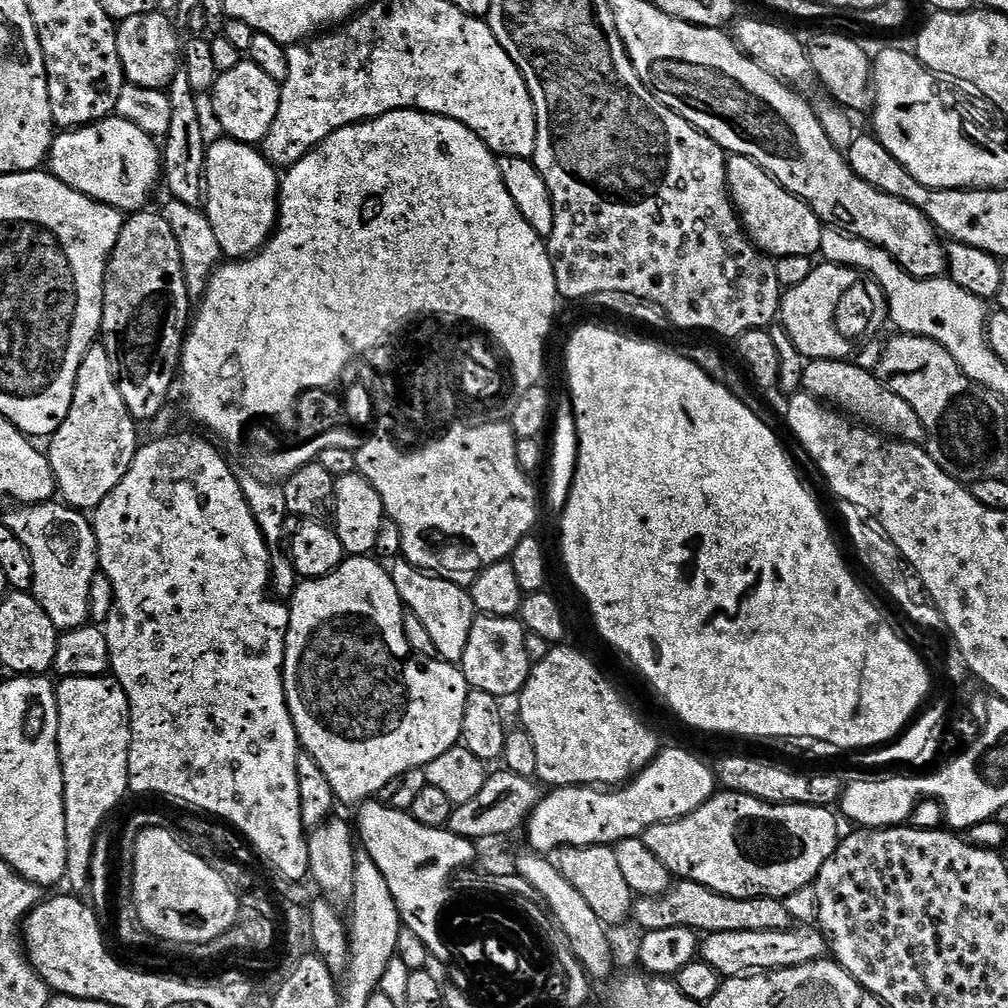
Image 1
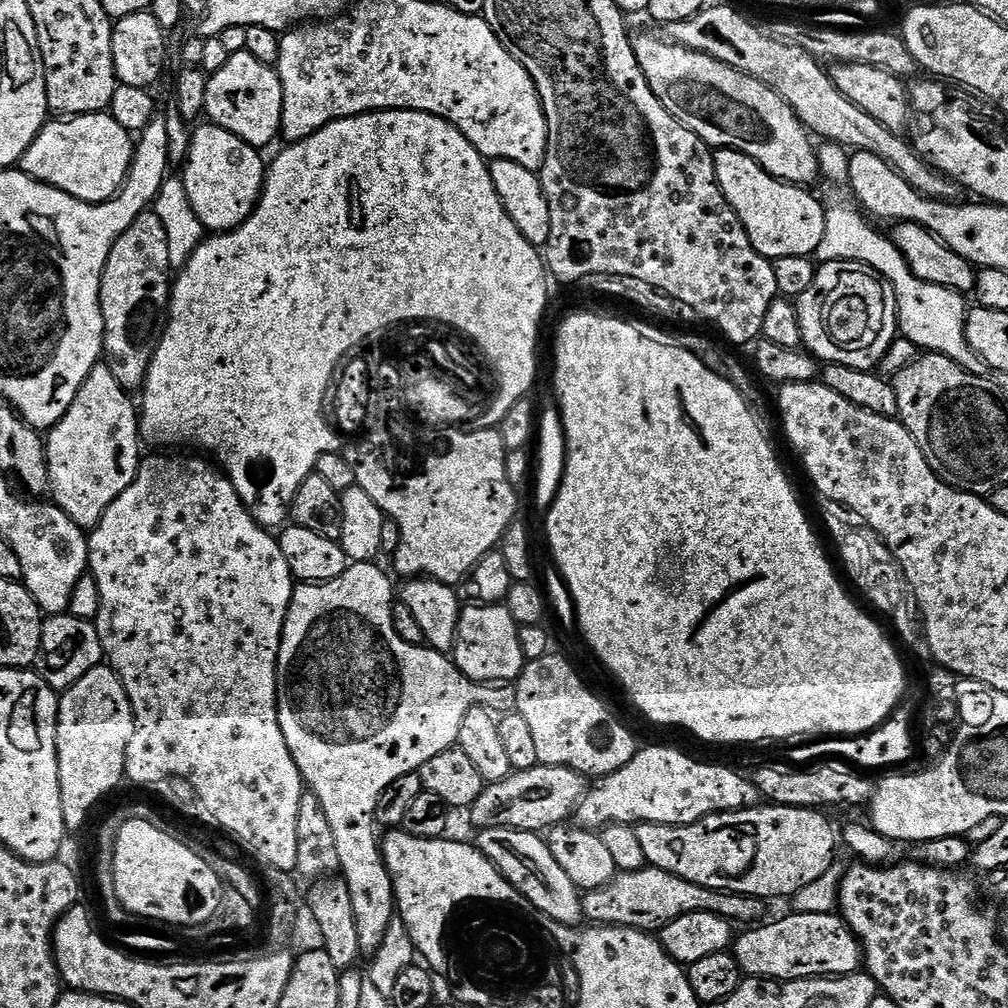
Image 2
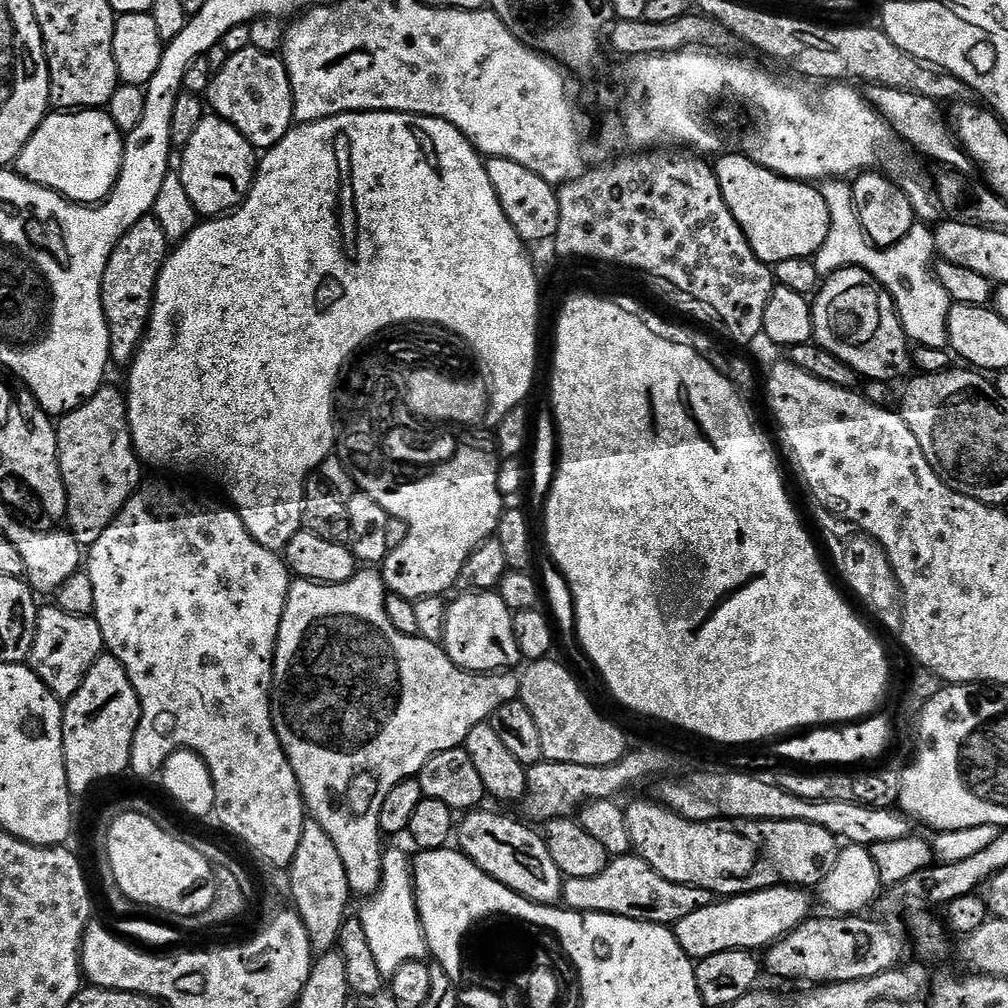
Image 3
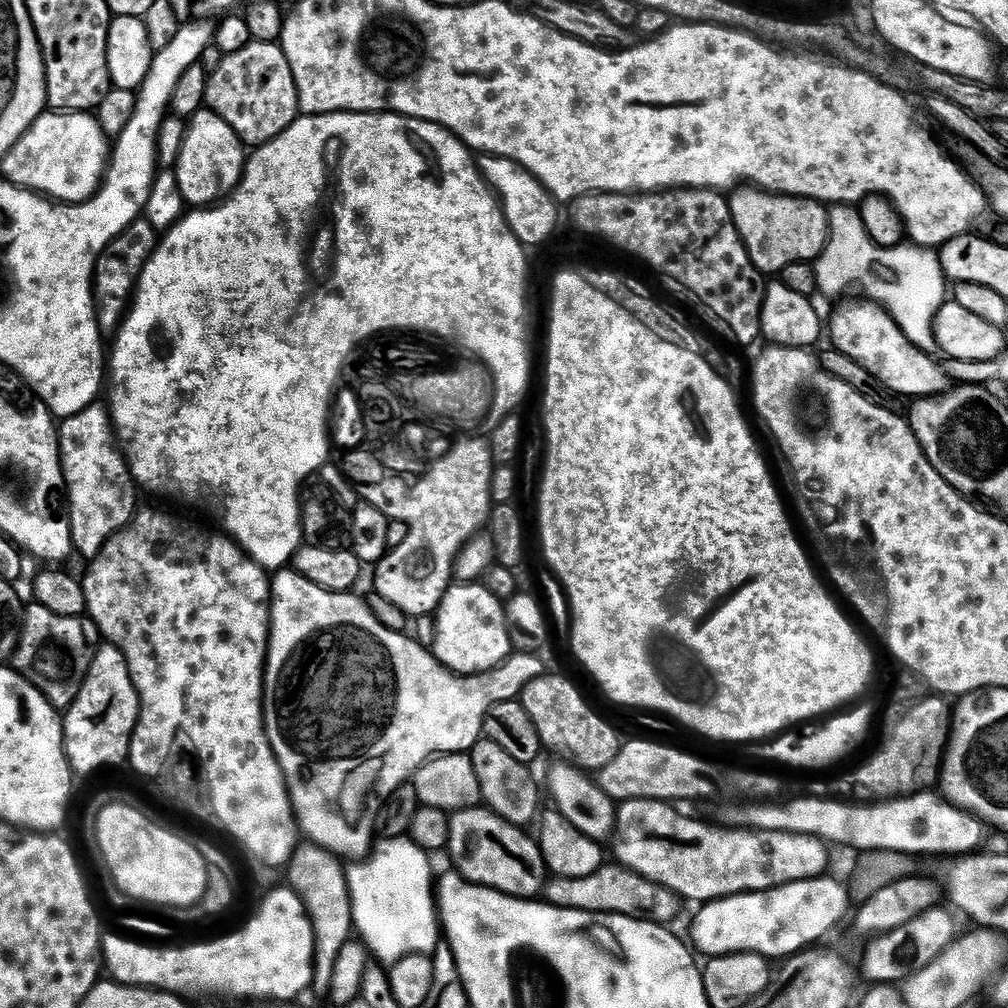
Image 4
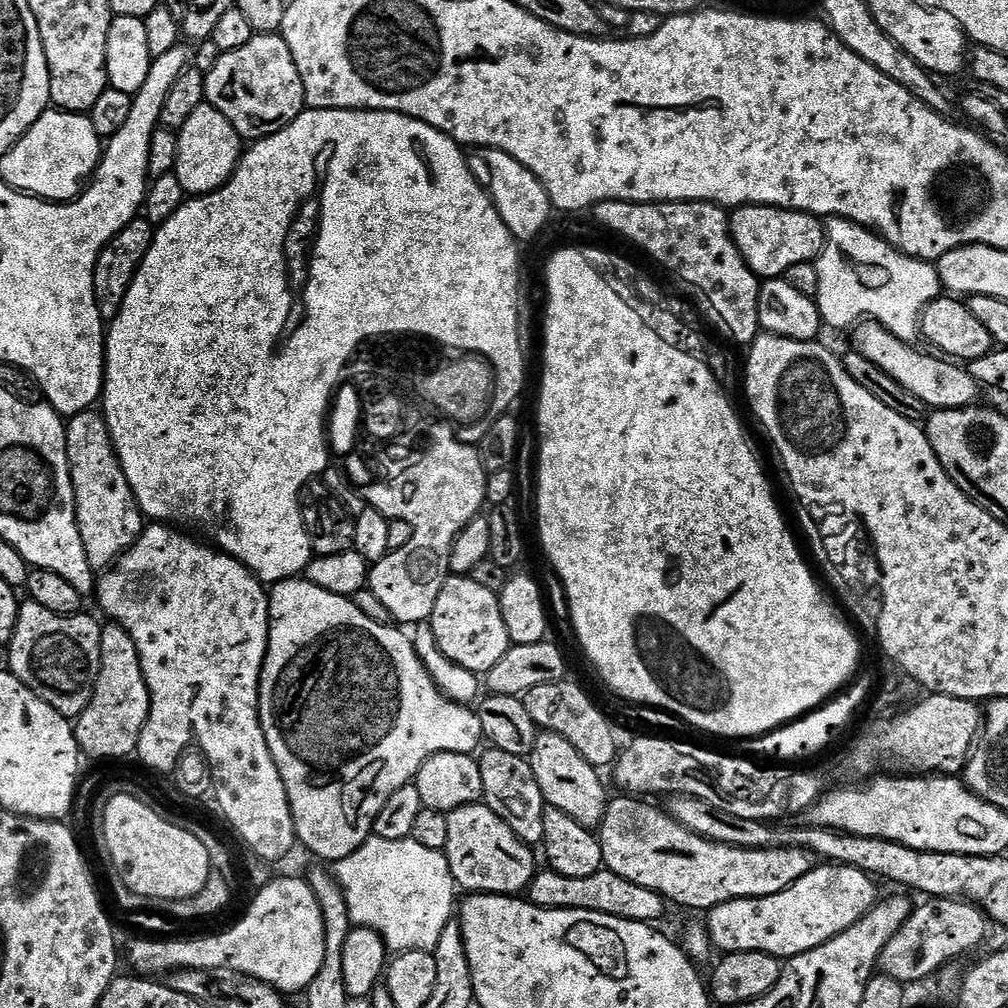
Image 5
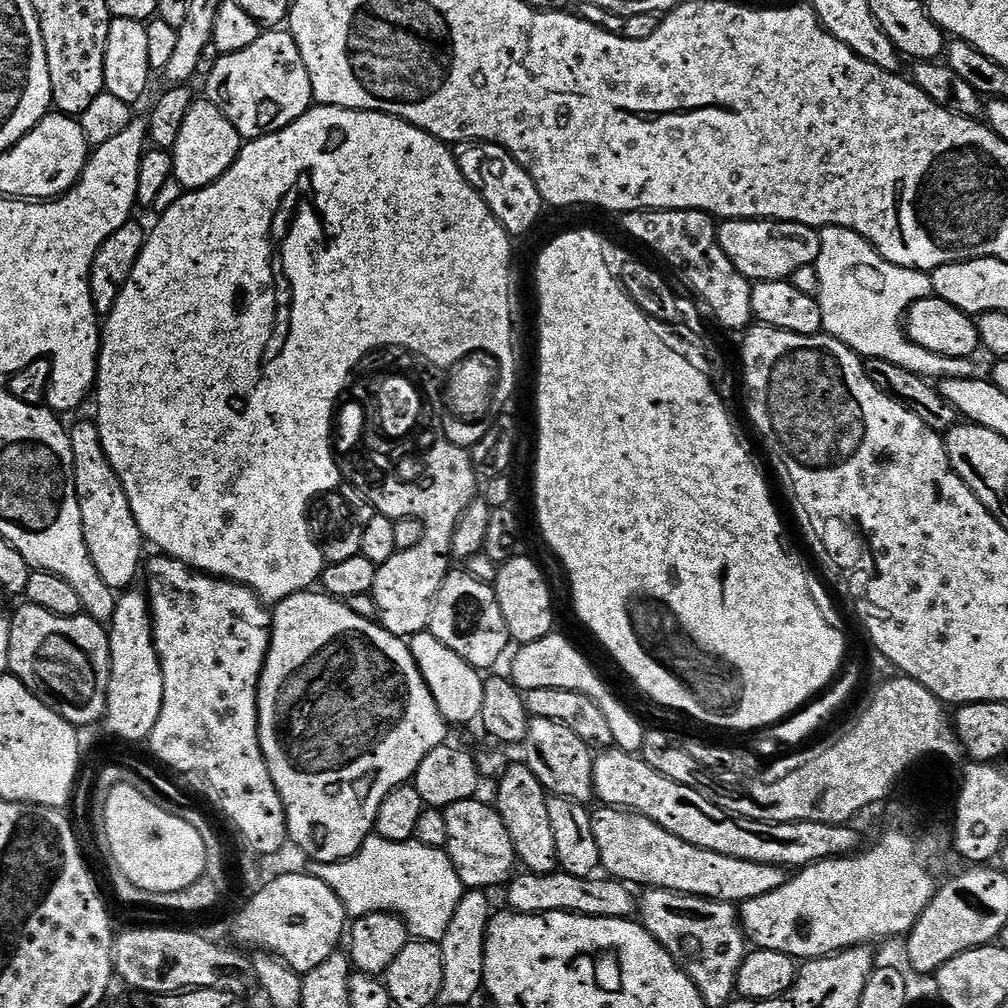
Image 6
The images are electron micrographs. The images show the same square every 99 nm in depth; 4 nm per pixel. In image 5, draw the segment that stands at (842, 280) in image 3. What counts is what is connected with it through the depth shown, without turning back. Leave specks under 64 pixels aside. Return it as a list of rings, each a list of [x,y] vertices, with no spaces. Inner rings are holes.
[[[867,319],[857,324],[851,336],[851,347],[855,351],[870,358],[870,362],[874,362],[878,370],[886,370],[886,374],[890,374],[894,382],[902,382],[902,386],[906,386],[906,390],[910,390],[914,398],[923,402],[925,409],[971,408],[979,401],[976,399],[982,393],[980,384],[959,363],[949,362],[936,354],[927,356],[926,353],[919,352],[916,346],[904,344],[897,336],[890,334],[878,321]]]

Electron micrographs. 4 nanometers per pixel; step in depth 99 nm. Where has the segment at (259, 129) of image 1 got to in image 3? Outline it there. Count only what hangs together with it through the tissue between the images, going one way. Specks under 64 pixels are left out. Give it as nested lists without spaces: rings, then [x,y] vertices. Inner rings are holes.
[[[251,46],[241,52],[231,53],[227,59],[213,75],[206,93],[211,111],[238,129],[252,143],[253,148],[267,150],[274,147],[294,127],[292,87],[283,59]]]

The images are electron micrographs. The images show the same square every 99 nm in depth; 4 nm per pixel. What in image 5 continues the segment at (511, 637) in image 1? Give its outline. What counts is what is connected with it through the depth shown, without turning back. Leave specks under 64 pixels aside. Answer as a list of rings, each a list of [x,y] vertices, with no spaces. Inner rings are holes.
[[[449,575],[447,582],[438,594],[438,602],[434,602],[430,623],[442,654],[446,654],[446,658],[450,662],[477,674],[487,674],[494,666],[498,666],[502,654],[506,654],[510,647],[506,634],[506,622],[502,618],[500,609],[499,595],[486,590],[486,586],[478,586],[478,582],[474,582],[471,576]]]

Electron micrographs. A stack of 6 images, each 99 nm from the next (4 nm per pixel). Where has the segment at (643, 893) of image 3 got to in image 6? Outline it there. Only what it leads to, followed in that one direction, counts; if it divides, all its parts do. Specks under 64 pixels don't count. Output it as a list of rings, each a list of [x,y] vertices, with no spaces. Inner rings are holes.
[[[527,870],[521,873],[521,876],[513,875],[506,884],[507,907],[514,912],[535,916],[547,912],[573,912],[579,916],[605,916],[622,920],[631,917],[638,908],[637,897],[635,895],[632,897],[633,889],[627,883],[618,880],[578,878],[559,870],[550,872],[547,876],[540,876]]]

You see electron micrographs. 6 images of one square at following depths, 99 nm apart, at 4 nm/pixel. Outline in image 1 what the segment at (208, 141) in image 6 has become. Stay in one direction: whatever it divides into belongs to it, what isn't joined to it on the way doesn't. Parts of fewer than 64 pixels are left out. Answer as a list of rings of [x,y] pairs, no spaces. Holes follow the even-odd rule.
[[[223,139],[207,145],[202,211],[208,216],[210,226],[214,226],[221,253],[235,262],[255,256],[272,239],[280,211],[281,177],[263,151],[239,140]]]

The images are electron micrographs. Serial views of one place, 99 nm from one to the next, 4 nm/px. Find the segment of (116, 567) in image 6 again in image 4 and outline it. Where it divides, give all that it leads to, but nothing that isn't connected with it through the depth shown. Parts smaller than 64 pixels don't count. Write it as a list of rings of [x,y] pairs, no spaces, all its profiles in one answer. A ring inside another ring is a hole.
[[[91,404],[78,414],[63,417],[58,428],[72,546],[88,562],[99,556],[108,539],[115,532],[120,532],[138,511],[137,485],[116,439],[111,411],[105,405],[103,408],[102,404]]]

